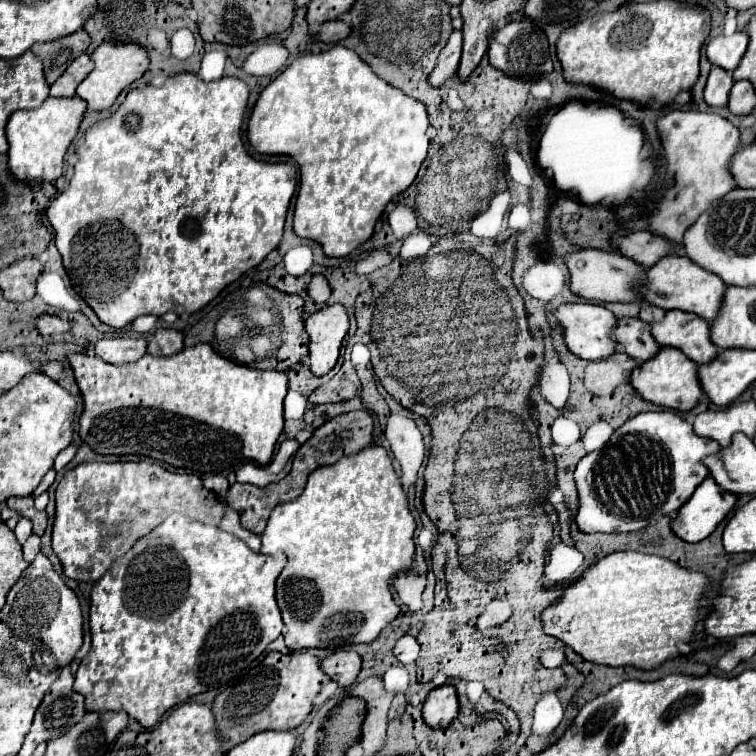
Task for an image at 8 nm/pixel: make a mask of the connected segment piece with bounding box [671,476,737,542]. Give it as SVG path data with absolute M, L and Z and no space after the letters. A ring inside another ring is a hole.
M707 476L693 496L679 508L677 516L671 520L671 530L687 542L699 542L717 528L717 524L735 506L735 500L735 494L721 490L717 482Z

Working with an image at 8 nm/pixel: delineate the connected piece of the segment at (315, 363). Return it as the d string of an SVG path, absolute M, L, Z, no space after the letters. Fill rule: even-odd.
M333 304L311 314L305 330L309 336L309 368L315 376L323 376L337 364L341 342L349 330L349 316L343 306Z

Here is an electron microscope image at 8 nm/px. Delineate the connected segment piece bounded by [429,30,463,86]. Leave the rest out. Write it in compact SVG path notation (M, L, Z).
M453 30L447 46L439 54L437 68L429 76L429 84L441 86L447 78L451 78L451 74L457 72L459 58L461 58L461 46L463 46L463 32L461 30Z

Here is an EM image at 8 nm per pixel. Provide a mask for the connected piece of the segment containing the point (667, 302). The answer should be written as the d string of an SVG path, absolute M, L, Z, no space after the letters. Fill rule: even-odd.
M675 254L675 258L661 258L659 266L647 268L647 302L651 306L657 306L661 310L693 312L707 322L715 320L715 316L719 314L725 288L727 284L719 276L695 266L687 256L681 254Z

